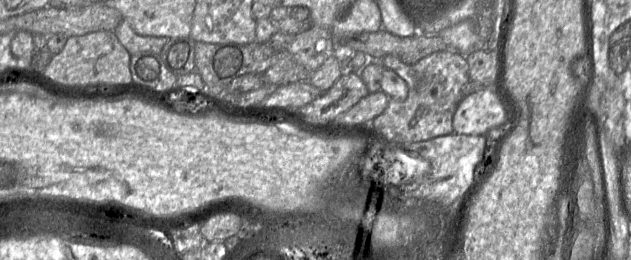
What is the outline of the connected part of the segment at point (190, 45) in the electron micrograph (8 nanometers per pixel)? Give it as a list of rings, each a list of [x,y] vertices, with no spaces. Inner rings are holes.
[[[189,37],[170,38],[164,45],[160,56],[175,75],[184,75],[195,71],[195,43]]]

